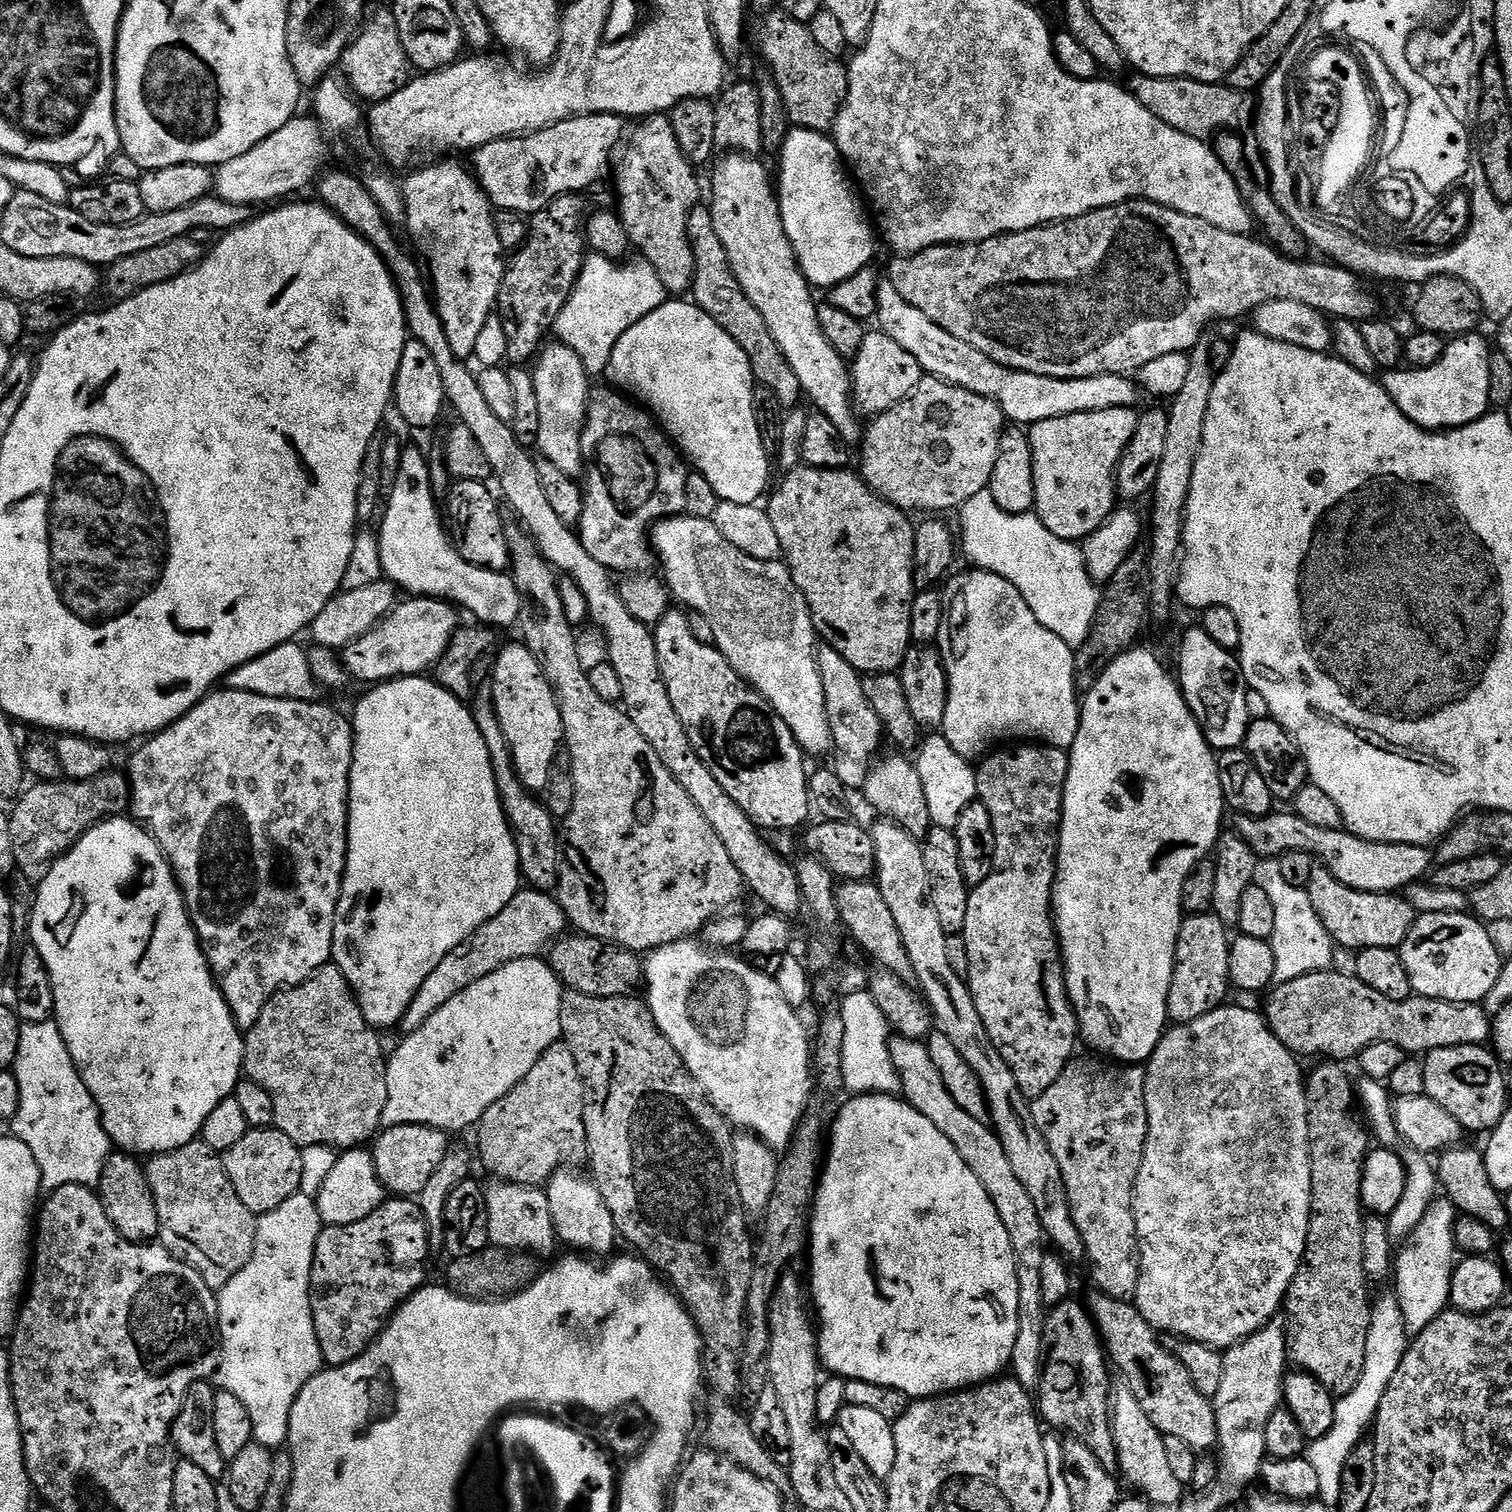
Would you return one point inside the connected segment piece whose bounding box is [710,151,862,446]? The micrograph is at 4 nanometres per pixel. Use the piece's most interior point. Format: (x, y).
(746, 210)

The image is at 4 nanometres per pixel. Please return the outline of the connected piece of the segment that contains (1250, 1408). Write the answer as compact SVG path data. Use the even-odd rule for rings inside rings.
M1273 1322L1259 1328L1252 1336L1247 1336L1239 1344L1232 1345L1223 1353L1224 1369L1222 1370L1222 1386L1218 1386L1218 1394L1214 1397L1216 1410L1216 1442L1219 1451L1224 1451L1222 1459L1222 1476L1232 1484L1252 1484L1261 1479L1266 1463L1266 1422L1281 1407L1284 1398L1284 1378L1290 1364L1288 1354L1288 1338L1283 1327Z

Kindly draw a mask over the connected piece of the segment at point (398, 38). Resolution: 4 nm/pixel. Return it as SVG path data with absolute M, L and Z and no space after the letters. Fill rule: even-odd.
M384 6L371 16L372 13L363 21L360 31L344 51L342 61L343 79L349 89L364 102L389 100L394 94L398 94L398 90L407 86L410 79L408 55L402 46L402 34L391 7Z

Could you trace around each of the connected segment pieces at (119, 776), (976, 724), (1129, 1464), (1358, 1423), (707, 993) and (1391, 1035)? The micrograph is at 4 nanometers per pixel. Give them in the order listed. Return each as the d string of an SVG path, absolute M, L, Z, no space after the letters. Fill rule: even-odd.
M123 771L103 772L90 778L87 784L75 782L36 782L23 793L24 801L14 804L11 818L10 836L15 844L17 865L28 872L47 869L60 855L64 855L88 832L92 825L107 818L116 818L129 811L132 802L132 785Z
M967 571L962 573L961 576L953 575L942 588L944 613L942 614L942 630L938 634L936 644L939 647L940 657L946 666L946 674L948 675L946 718L944 719L944 727L942 729L942 735L946 742L960 756L967 758L973 758L973 756L976 756L975 758L983 757L989 751L988 744L994 743L995 740L1039 742L1041 745L1049 748L1071 749L1074 738L1080 729L1080 709L1082 707L1081 701L1078 699L1078 689L1075 680L1074 650L1069 644L1062 642L1062 638L1058 638L1058 634L1046 630L1046 626L1042 626L1042 622L1038 622L1038 618L1034 618L1034 610L1030 610L1030 606L1026 606L1026 598L1022 598L1022 594L1009 580L993 572Z
M1127 1386L1113 1387L1110 1392L1110 1419L1112 1422L1112 1440L1116 1444L1115 1463L1120 1464L1119 1475L1129 1480L1137 1488L1139 1495L1149 1505L1179 1505L1185 1495L1186 1488L1174 1478L1166 1456L1164 1433L1160 1432L1150 1418L1146 1418L1146 1410L1138 1406L1138 1398Z
M1388 1294L1380 1301L1371 1305L1372 1320L1368 1324L1366 1334L1366 1362L1362 1366L1362 1374L1354 1386L1345 1396L1336 1400L1334 1410L1334 1426L1321 1440L1313 1440L1310 1444L1310 1459L1313 1464L1323 1466L1325 1469L1339 1469L1346 1458L1356 1448L1357 1444L1365 1439L1364 1431L1373 1427L1376 1411L1380 1409L1382 1394L1386 1394L1386 1386L1390 1386L1390 1378L1398 1374L1398 1366L1408 1352L1410 1334L1404 1325L1400 1303L1395 1295Z
M696 938L679 940L661 948L654 948L647 953L646 959L643 961L643 983L646 988L648 984L646 1003L648 1009L652 1011L652 1017L658 1026L658 1030L662 1030L662 1034L668 1039L670 1046L674 1046L674 1050L682 1058L688 1073L696 1080L696 1087L723 1114L724 1119L732 1125L733 1129L743 1130L745 1133L755 1136L768 1148L784 1150L791 1144L796 1128L804 1116L805 1109L809 1107L808 1095L811 1097L814 1092L814 1073L812 1071L814 1048L810 1043L810 1036L808 1040L808 1032L804 1029L803 1022L800 1021L799 1015L801 1013L786 1002L786 998L782 996L782 992L779 990L777 977L768 976L755 963L749 962L747 959L744 960L739 960L736 954L728 950L713 950Z
M1335 970L1315 971L1286 983L1277 984L1269 991L1269 998L1264 1009L1264 1017L1268 1027L1279 1038L1293 1055L1300 1058L1327 1058L1332 1062L1345 1062L1359 1057L1360 1053L1372 1044L1390 1042L1398 1046L1406 1054L1427 1054L1446 1046L1466 1046L1489 1043L1492 1035L1492 1022L1489 1013L1483 1012L1480 1004L1455 1004L1438 998L1426 998L1415 994L1402 1002L1394 1002L1378 990L1370 990L1366 982L1362 982L1354 974L1348 976Z

